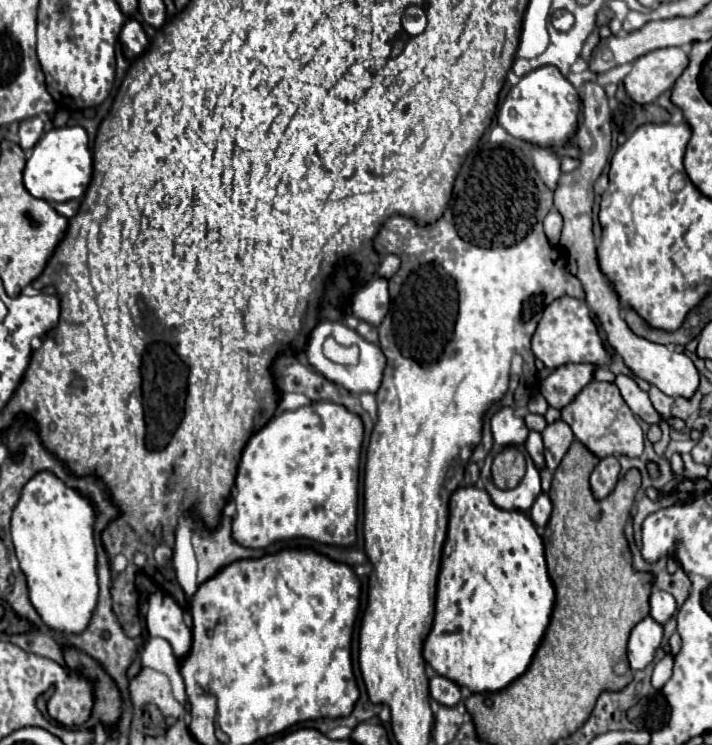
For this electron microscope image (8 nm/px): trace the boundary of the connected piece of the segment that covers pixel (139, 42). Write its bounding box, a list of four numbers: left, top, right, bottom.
[119,18,149,58]

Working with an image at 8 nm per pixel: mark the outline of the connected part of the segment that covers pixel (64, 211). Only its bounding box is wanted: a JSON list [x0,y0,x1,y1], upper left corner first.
[53,200,79,218]

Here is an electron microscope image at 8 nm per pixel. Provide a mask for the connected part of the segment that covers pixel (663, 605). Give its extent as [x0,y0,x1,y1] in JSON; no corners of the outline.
[649,590,677,624]

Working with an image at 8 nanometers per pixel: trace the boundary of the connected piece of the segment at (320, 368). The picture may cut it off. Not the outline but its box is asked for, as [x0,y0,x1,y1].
[303,320,385,396]

